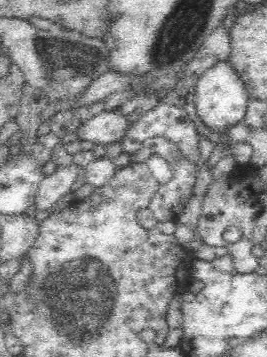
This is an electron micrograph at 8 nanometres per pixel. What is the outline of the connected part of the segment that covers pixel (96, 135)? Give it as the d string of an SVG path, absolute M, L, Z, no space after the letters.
M103 110L85 120L76 129L76 137L81 141L91 141L94 145L120 142L129 129L127 118L119 113Z

